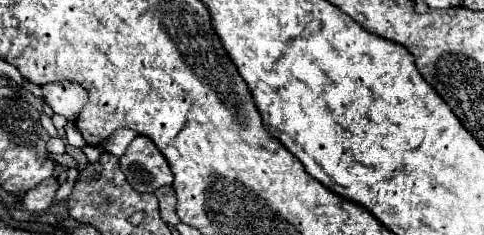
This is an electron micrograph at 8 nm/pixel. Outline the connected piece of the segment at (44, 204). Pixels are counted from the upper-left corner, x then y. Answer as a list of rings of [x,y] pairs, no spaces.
[[[50,177],[48,181],[42,181],[36,189],[28,191],[24,197],[22,197],[22,203],[26,209],[30,211],[44,211],[52,205],[54,197],[56,197],[56,191],[60,189],[60,183],[56,177]]]

